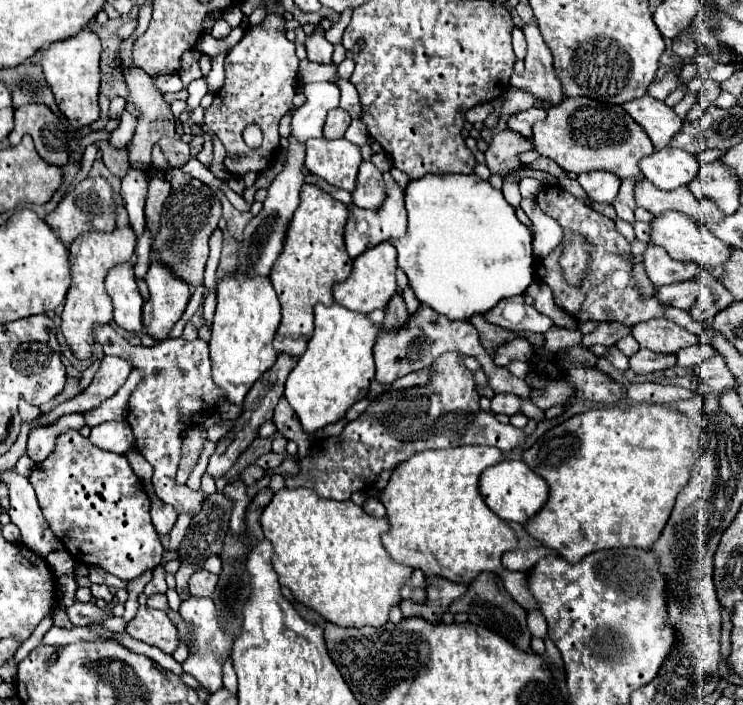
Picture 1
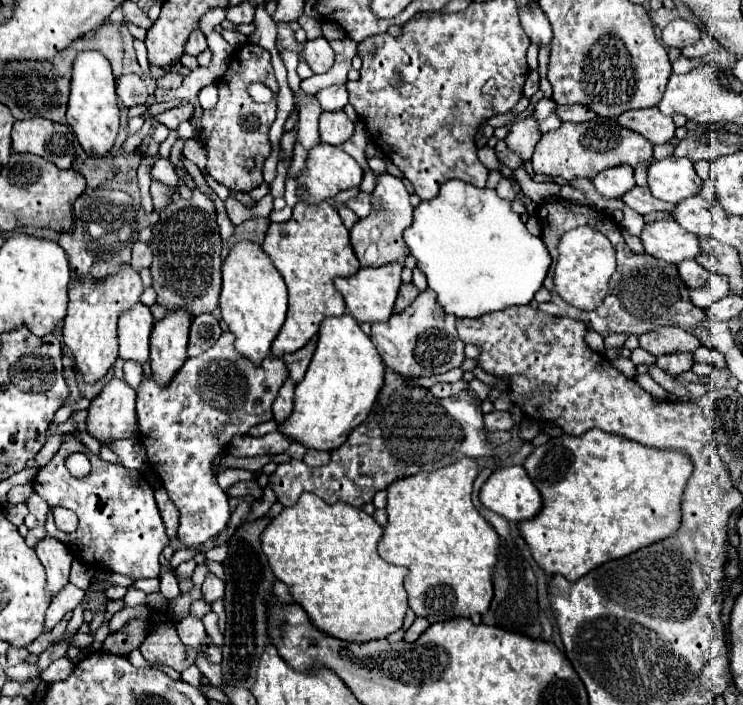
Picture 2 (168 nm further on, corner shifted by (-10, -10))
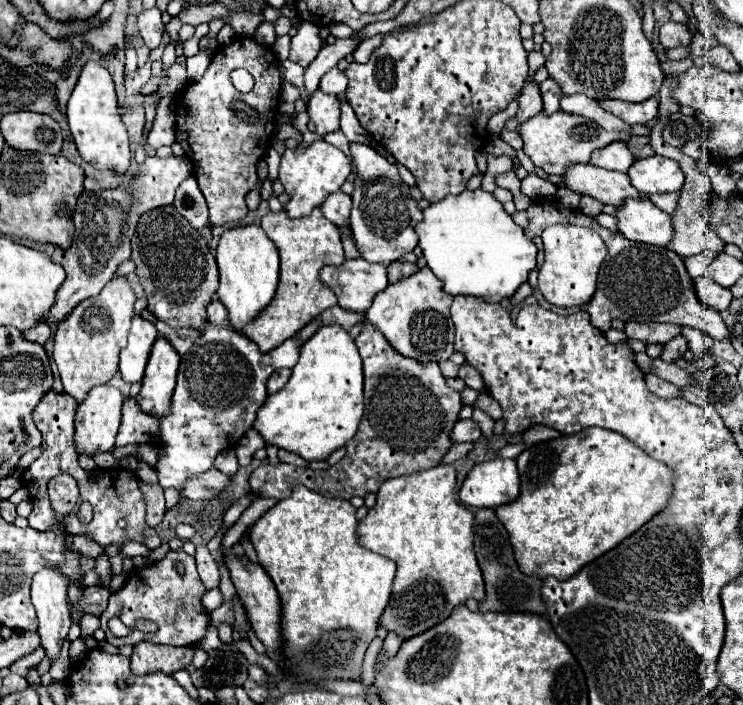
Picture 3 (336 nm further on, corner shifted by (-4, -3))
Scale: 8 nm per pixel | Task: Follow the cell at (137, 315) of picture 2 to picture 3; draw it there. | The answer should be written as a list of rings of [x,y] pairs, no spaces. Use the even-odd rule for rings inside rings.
[[[134,316],[128,336],[128,346],[120,352],[120,374],[124,382],[136,384],[142,380],[156,338],[158,334],[154,324],[144,320],[142,316]]]

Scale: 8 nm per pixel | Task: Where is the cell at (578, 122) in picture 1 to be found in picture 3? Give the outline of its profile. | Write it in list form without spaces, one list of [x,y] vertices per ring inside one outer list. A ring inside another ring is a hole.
[[[562,110],[554,112],[552,116],[546,116],[544,112],[532,116],[530,120],[526,120],[526,124],[520,124],[518,134],[524,140],[524,154],[534,162],[534,166],[542,168],[546,174],[564,174],[568,164],[588,162],[590,152],[624,138],[618,132],[606,132],[588,118],[582,118],[578,114],[568,114]]]

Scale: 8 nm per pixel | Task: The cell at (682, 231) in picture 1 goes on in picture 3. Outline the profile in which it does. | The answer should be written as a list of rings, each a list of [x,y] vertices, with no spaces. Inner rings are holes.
[[[650,198],[626,200],[626,204],[616,208],[618,230],[634,242],[644,242],[652,246],[668,246],[674,236],[670,214],[662,212],[650,202]]]

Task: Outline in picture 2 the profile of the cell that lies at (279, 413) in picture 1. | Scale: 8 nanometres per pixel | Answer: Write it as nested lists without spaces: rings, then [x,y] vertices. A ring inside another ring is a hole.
[[[286,381],[280,387],[280,393],[272,405],[272,413],[274,413],[274,421],[276,423],[284,423],[288,419],[288,415],[292,415],[294,409],[294,383]]]

